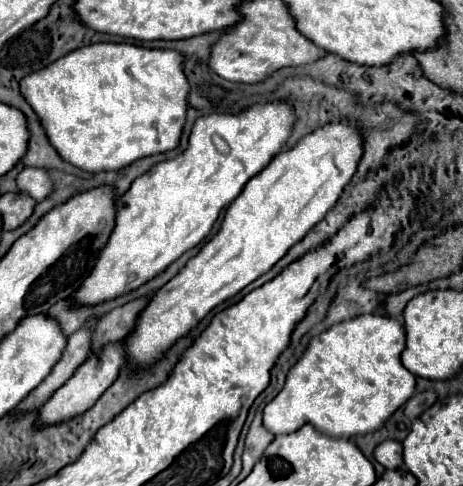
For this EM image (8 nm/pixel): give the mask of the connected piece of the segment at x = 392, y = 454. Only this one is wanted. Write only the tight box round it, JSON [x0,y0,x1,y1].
[374,440,404,468]

